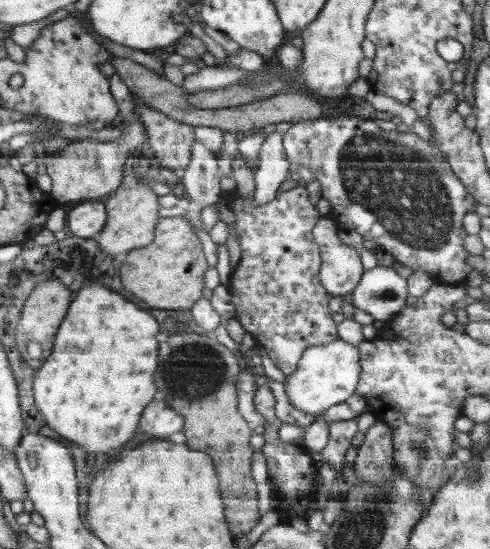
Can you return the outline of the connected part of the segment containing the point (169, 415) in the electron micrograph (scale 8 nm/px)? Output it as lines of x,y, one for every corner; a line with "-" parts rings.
157,400
153,406
149,406
149,410
145,410
145,418
141,418
141,432
137,432
137,442
133,440
131,446
143,442
143,434
147,438
153,436
153,439
166,439
181,431
183,424
184,418
175,414
175,410
171,410
163,400

